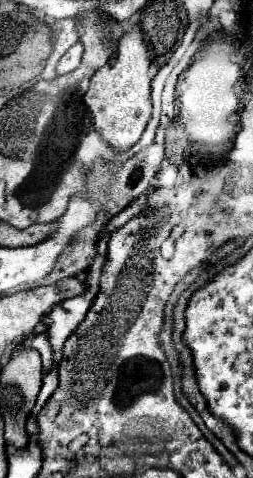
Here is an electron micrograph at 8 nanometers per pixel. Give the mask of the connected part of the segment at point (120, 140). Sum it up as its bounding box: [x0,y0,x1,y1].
[85,24,151,152]

